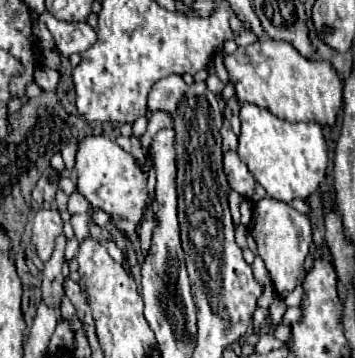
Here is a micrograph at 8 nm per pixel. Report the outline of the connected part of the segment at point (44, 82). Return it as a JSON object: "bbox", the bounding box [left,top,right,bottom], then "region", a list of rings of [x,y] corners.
{"bbox":[35,71,59,91],"region":[[[35,71],[35,83],[43,89],[43,91],[55,91],[59,85],[59,73],[57,71]]]}

